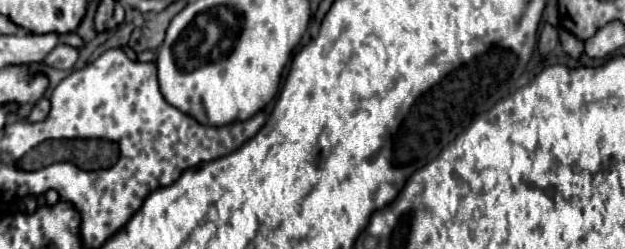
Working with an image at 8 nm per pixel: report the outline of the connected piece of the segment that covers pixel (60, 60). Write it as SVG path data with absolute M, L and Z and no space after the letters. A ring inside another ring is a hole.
M64 43L56 45L52 49L52 53L48 55L48 59L44 59L46 65L56 67L56 69L72 69L76 65L76 61L78 61L78 49L64 45Z

